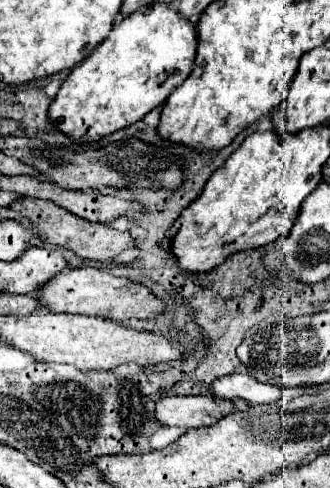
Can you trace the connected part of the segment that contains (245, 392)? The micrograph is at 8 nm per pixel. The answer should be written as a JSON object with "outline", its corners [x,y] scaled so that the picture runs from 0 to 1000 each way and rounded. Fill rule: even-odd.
{"outline":[[[709,764],[648,781],[642,801],[655,814],[673,814],[673,818],[697,818],[697,822],[739,818],[764,830],[794,830],[794,826],[842,822],[855,793],[788,785],[745,764]]]}

